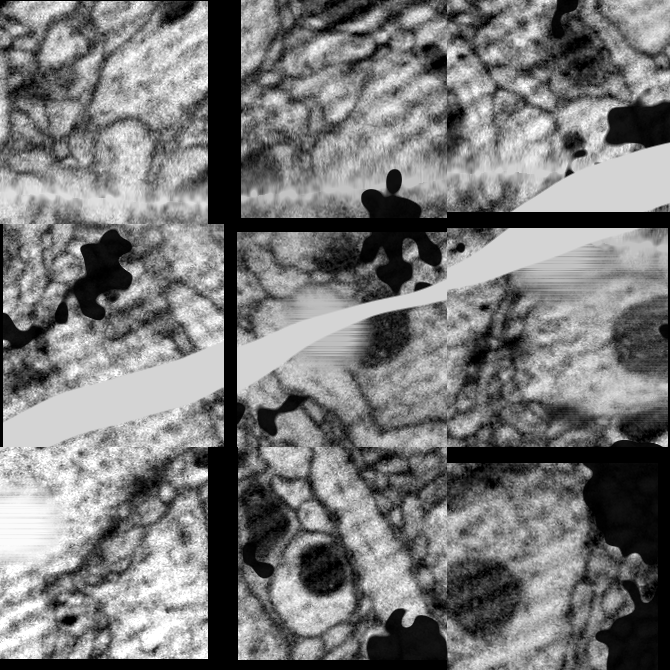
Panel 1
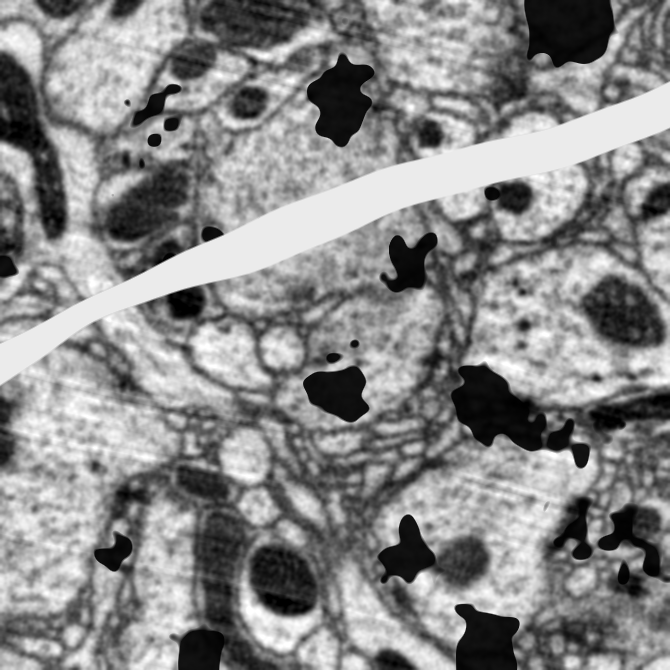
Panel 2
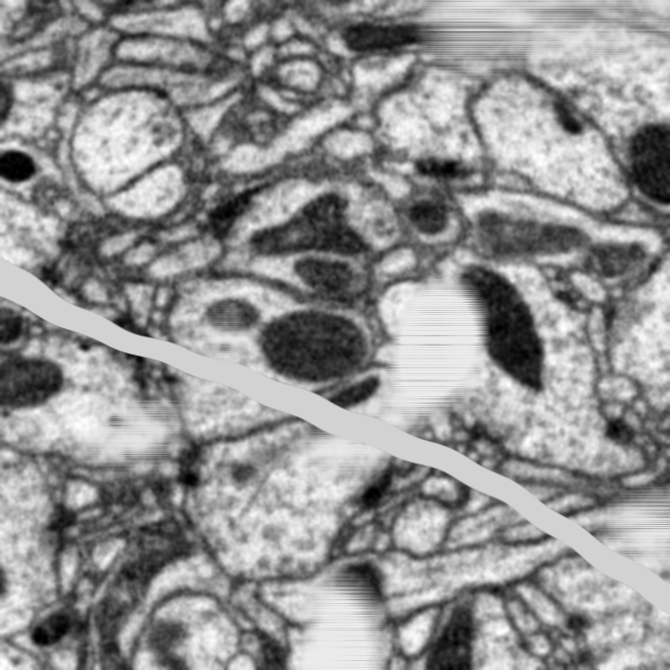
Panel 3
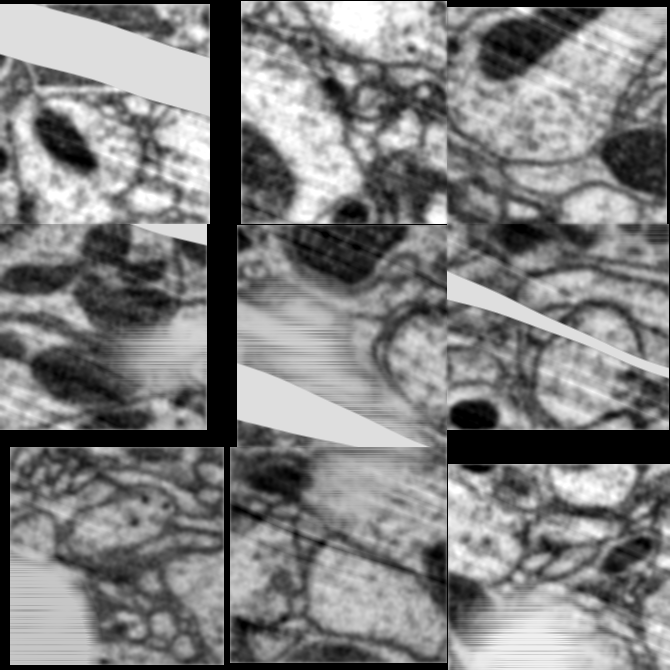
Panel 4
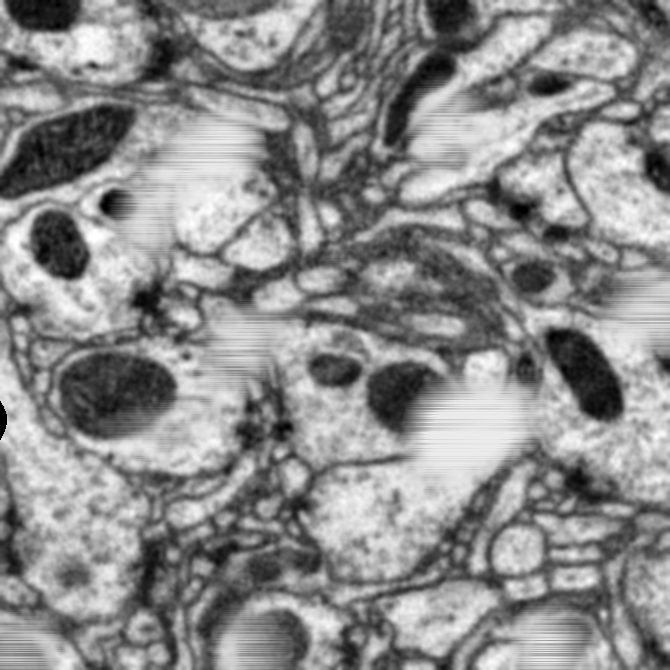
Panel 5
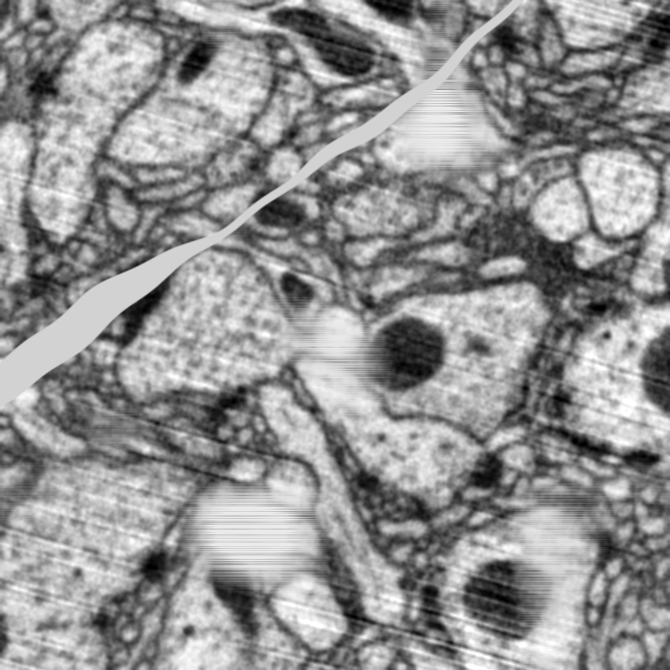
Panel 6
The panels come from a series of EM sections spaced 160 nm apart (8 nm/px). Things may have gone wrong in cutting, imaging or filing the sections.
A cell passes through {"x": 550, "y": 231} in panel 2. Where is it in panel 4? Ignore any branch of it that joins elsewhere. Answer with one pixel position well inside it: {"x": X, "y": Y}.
{"x": 591, "y": 369}

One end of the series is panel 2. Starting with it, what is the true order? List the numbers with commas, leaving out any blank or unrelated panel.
2, 1, 6, 5, 3, 4

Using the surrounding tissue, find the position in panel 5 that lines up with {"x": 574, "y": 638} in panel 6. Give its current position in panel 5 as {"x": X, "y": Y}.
{"x": 205, "y": 669}

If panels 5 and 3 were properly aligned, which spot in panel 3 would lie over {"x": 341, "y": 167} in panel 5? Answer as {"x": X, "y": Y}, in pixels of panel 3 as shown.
{"x": 236, "y": 103}

